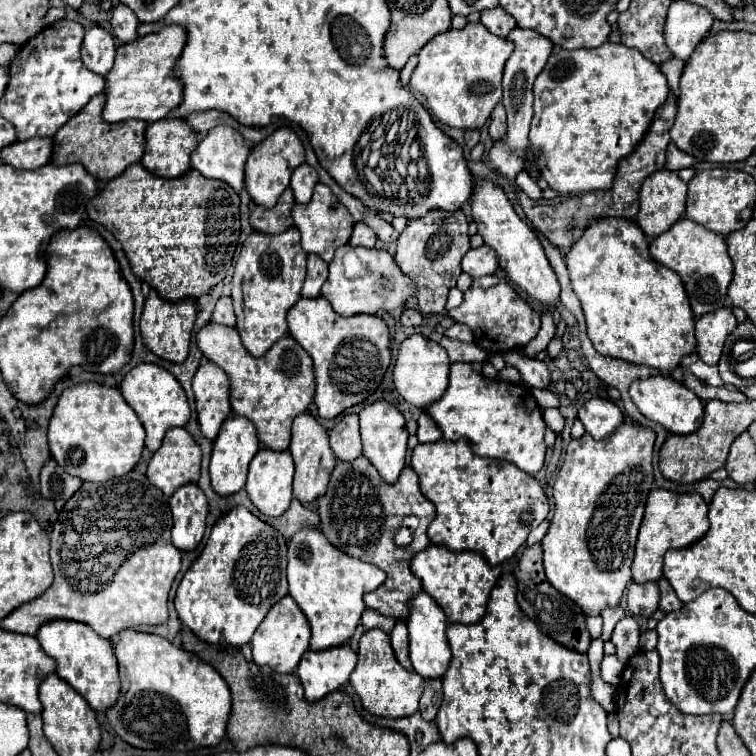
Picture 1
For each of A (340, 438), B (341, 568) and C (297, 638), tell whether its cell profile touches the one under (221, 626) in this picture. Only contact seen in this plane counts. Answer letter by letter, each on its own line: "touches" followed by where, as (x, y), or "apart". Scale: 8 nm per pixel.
A: apart
B: touches (286, 567)
C: touches (265, 616)

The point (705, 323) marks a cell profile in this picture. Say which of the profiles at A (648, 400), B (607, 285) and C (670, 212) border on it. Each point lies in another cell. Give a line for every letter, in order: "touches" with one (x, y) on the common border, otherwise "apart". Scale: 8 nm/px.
A: apart
B: touches (694, 334)
C: apart

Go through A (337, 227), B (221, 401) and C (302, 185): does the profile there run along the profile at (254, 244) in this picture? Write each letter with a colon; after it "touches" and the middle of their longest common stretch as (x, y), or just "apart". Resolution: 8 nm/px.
A: touches (300, 239)
B: apart
C: apart

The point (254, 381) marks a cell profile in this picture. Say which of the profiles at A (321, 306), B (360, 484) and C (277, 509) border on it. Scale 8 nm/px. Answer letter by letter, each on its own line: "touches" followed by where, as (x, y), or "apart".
A: touches (311, 360)
B: apart
C: touches (274, 449)

